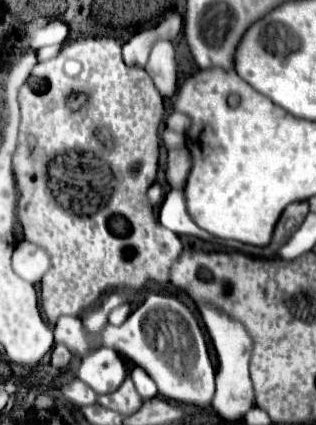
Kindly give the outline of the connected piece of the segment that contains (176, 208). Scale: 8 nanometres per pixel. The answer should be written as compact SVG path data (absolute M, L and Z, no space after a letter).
M173 188L167 192L161 210L159 210L159 220L165 228L173 230L175 234L185 234L185 236L195 236L205 242L217 242L217 236L205 232L203 228L197 228L193 224L193 218L189 216L185 208L185 194L183 188Z

